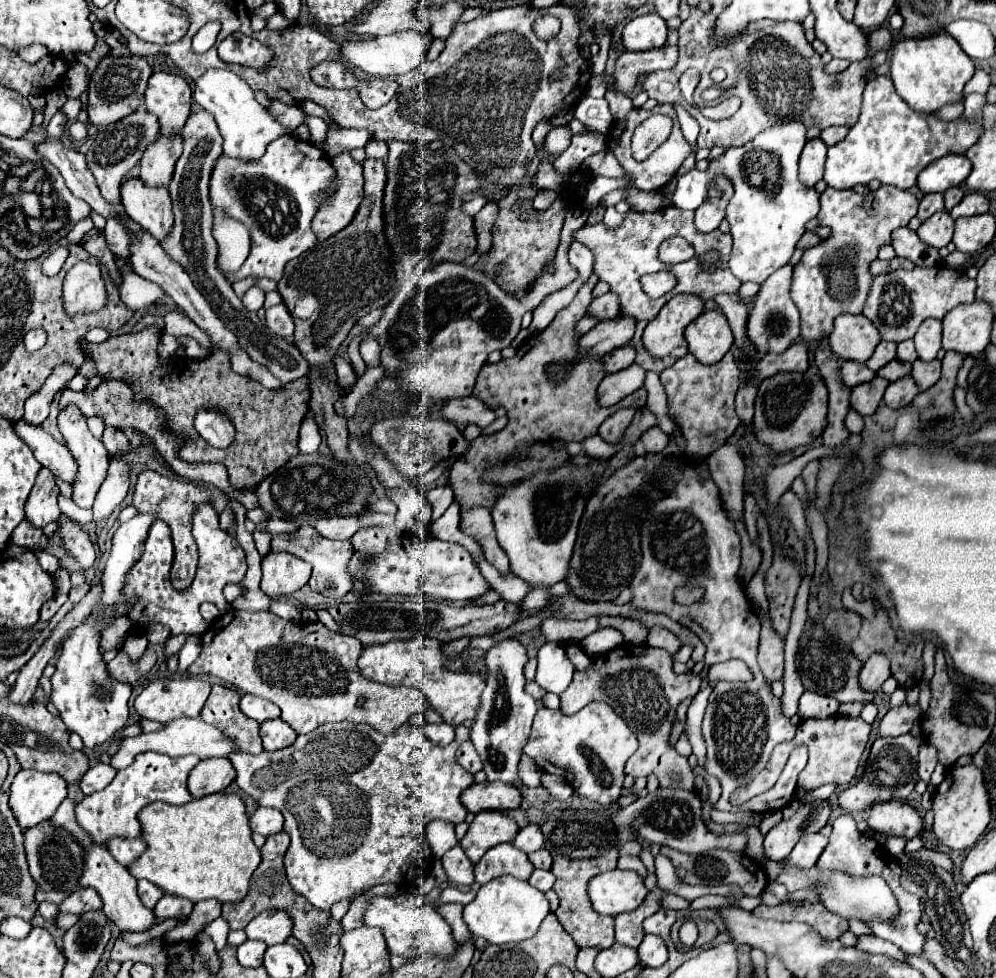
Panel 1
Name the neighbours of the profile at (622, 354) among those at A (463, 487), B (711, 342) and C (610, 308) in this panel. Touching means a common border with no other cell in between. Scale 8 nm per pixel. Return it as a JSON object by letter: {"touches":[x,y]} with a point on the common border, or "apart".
{"A":{"touches":[603,366]},"B":"apart","C":"apart"}

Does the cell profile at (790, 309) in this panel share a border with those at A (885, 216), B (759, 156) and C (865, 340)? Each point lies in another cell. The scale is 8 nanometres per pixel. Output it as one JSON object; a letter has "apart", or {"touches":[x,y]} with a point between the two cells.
{"A":{"touches":[795,303]},"B":{"touches":[775,271]},"C":"apart"}

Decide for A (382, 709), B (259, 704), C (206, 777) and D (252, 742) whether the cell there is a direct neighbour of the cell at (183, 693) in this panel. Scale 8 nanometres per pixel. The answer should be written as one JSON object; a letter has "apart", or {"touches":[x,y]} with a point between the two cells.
{"A":{"touches":[197,676]},"B":"apart","C":"apart","D":{"touches":[206,699]}}

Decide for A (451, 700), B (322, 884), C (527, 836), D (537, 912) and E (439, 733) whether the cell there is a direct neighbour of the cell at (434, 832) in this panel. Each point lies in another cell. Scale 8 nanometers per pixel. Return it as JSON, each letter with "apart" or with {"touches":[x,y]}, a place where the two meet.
{"A":"apart","B":{"touches":[427,836]},"C":"apart","D":"apart","E":"apart"}

